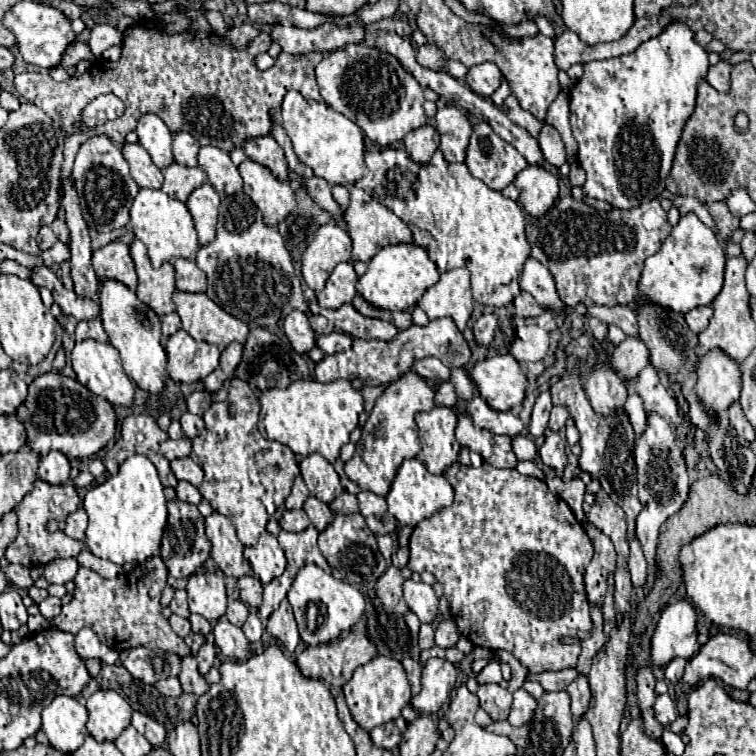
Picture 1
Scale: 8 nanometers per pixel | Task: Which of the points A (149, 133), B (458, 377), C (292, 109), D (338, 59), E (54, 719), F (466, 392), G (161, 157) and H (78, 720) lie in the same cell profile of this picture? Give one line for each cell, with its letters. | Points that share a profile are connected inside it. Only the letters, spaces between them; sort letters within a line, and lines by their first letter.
A G
B F
C
D
E H

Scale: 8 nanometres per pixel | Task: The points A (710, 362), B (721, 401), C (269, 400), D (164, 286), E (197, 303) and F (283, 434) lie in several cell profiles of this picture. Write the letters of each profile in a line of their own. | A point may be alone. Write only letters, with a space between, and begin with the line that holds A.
A B
C F
D
E

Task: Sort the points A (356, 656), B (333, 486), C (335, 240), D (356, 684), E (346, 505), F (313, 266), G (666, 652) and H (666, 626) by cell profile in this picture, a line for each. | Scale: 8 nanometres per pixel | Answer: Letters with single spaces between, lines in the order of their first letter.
A
B
C F
D
E
G H

